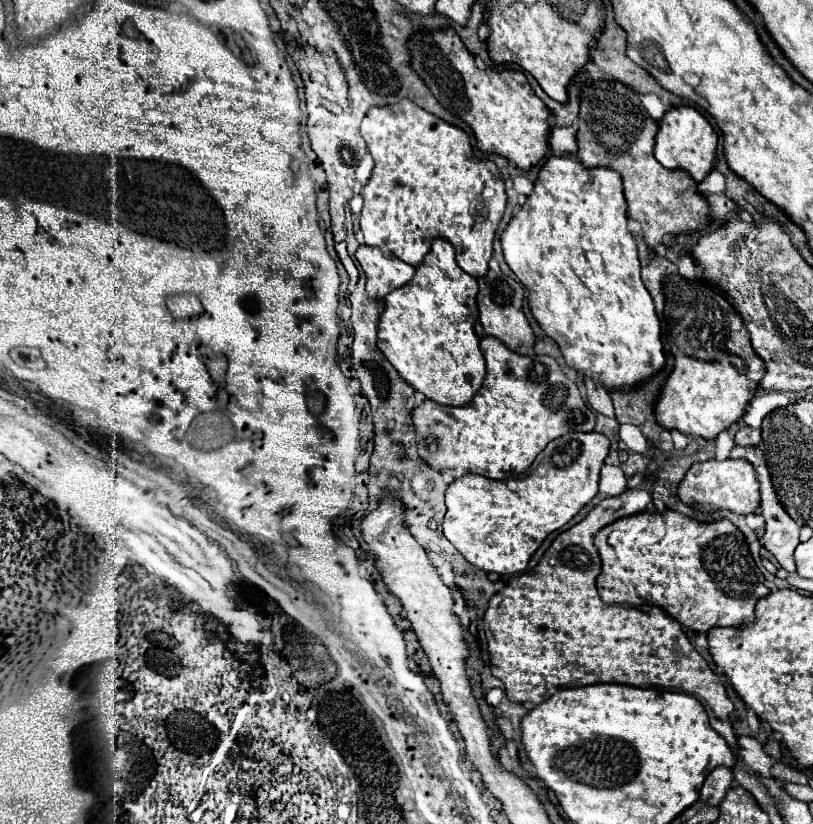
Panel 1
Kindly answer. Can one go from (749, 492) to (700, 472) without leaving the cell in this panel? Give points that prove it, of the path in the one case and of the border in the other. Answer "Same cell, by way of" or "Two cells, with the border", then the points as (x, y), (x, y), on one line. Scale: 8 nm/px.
Same cell, by way of (738, 477)

